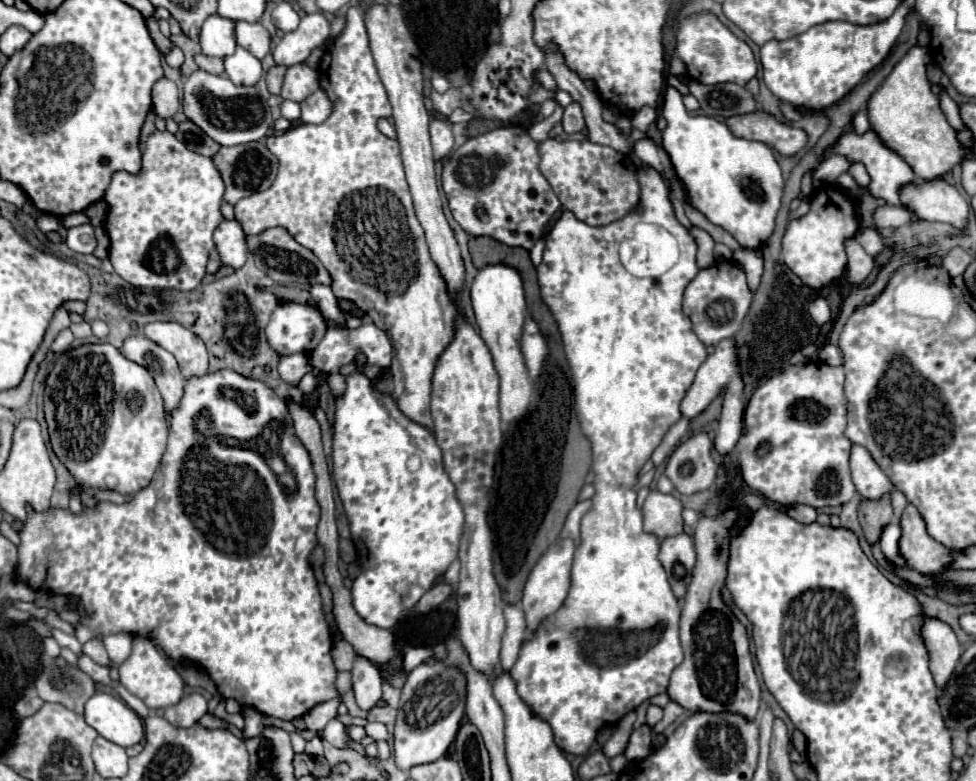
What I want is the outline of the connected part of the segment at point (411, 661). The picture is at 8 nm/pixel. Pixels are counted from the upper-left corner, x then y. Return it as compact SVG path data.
M408 647L404 651L404 657L402 657L402 667L400 667L400 673L410 673L410 669L414 669L414 665L420 665L422 661L426 661L426 657L432 657L432 651L428 649L418 649L418 647Z

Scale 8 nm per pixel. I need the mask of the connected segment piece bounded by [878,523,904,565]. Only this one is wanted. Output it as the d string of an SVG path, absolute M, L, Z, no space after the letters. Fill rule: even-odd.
M886 525L884 529L882 529L882 535L880 535L880 547L882 547L882 553L888 557L888 559L892 559L894 563L898 563L898 565L904 565L904 561L902 561L902 557L898 557L898 537L900 537L900 527L898 525Z

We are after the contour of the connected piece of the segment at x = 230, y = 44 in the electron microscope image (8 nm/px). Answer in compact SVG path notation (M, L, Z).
M210 15L200 33L200 45L202 53L210 57L228 57L236 49L236 37L234 37L234 21L220 17L220 15Z

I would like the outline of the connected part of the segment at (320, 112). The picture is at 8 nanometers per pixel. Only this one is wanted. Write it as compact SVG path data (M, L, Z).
M322 89L318 93L312 93L306 101L300 103L302 107L302 123L322 123L330 115L330 101Z

